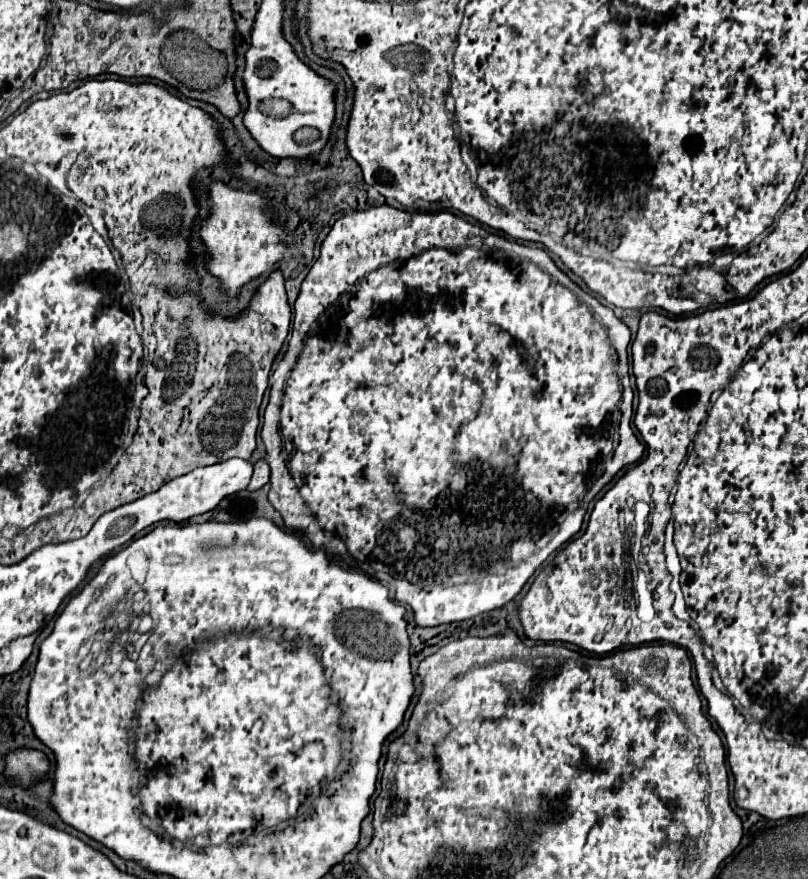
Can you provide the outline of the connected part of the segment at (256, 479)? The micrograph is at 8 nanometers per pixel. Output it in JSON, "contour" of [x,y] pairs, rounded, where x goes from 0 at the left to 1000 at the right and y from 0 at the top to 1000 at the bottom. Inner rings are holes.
{"contour":[[[321,522],[316,527],[316,538],[311,543],[311,549],[308,549],[308,559],[316,559],[316,556],[323,556],[328,549],[333,549],[333,529],[328,522]]]}

